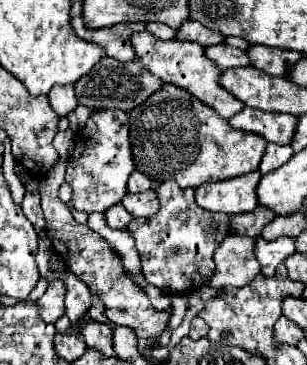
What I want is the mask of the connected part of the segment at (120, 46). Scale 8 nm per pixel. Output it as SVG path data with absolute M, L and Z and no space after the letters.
M72 18L72 28L78 34L78 38L88 40L88 42L96 42L100 44L108 56L120 60L120 62L128 62L136 58L136 52L132 48L132 34L138 30L144 30L146 24L116 24L112 28L100 28L100 30L88 30L84 24L84 18Z

